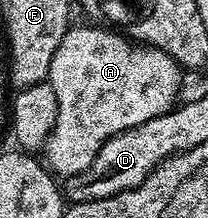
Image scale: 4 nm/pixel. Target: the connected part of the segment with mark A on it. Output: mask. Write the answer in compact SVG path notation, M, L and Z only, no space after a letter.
M78 24L71 25L70 29L67 30L66 35L64 36L64 40L60 40L60 48L56 48L56 56L52 56L52 64L50 65L50 77L48 81L52 88L52 92L56 92L56 124L52 128L52 132L49 136L46 137L46 145L44 147L44 155L46 154L46 158L44 157L44 162L45 165L62 180L85 172L92 164L92 160L96 160L100 148L112 136L116 136L125 130L136 128L148 120L152 120L161 114L167 114L170 110L175 109L182 89L184 71L182 67L178 65L176 60L172 60L172 56L168 56L162 50L155 50L145 44L137 46L133 41L127 40L121 33L115 32L113 29L101 28L96 24L90 25L94 26L78 26Z

